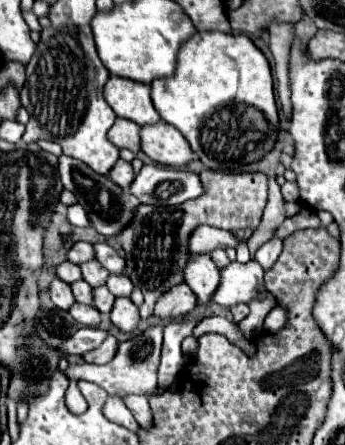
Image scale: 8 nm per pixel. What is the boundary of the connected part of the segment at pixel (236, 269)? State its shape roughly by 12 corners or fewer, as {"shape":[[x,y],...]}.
{"shape":[[234,261],[220,269],[212,301],[250,303],[264,291],[262,267]]}

